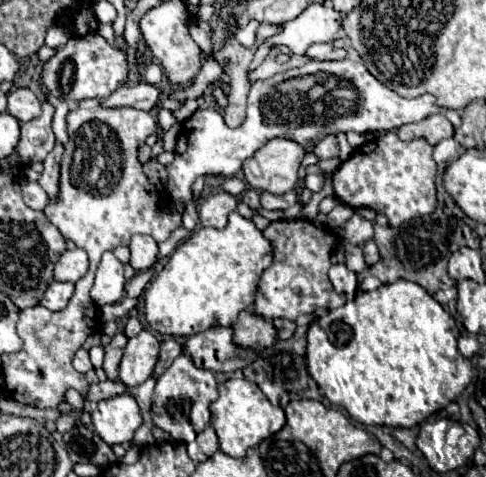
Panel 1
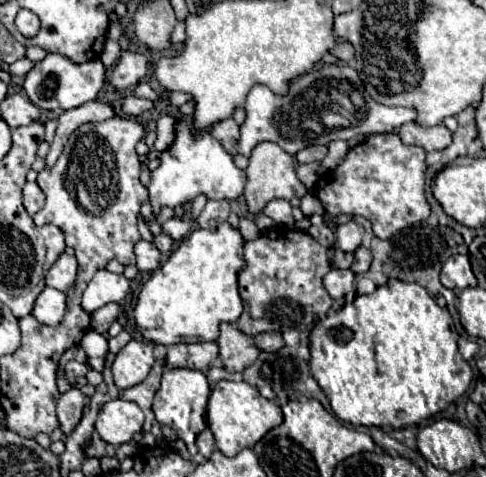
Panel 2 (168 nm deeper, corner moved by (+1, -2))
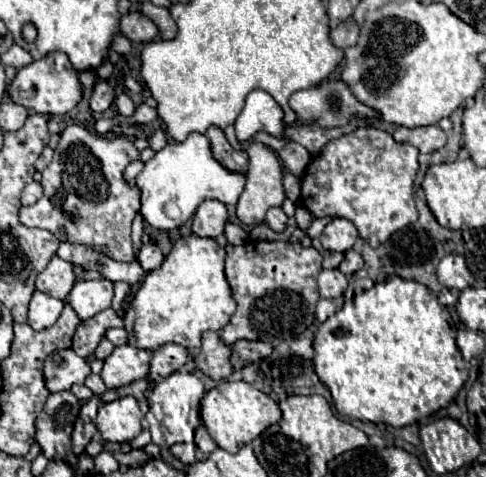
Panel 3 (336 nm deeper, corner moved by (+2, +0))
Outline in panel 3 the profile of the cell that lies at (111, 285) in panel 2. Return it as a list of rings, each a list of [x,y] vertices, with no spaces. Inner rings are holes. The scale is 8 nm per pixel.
[[[107,278],[81,280],[75,282],[69,292],[69,302],[81,320],[93,318],[95,314],[107,310],[113,298],[113,282]]]

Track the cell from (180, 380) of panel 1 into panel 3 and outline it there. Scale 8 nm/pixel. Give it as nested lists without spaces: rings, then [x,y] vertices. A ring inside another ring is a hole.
[[[173,372],[163,382],[159,382],[151,394],[147,396],[149,412],[147,422],[153,436],[153,444],[157,446],[173,446],[177,442],[193,442],[195,428],[201,424],[200,402],[205,394],[203,382],[191,372]]]

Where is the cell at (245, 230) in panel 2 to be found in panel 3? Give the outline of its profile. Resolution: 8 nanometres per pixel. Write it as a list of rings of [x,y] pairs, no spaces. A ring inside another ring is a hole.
[[[231,222],[225,226],[225,234],[229,244],[243,244],[249,238],[249,232],[241,224],[231,224]]]

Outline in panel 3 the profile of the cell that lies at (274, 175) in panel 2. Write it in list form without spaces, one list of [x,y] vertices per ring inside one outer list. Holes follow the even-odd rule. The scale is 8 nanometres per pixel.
[[[253,142],[247,148],[247,154],[249,154],[247,184],[245,184],[245,190],[243,190],[243,194],[239,196],[239,202],[237,202],[237,218],[245,226],[253,226],[253,220],[255,222],[263,222],[265,212],[271,206],[281,206],[283,200],[287,198],[287,192],[285,192],[285,186],[283,186],[283,166],[281,166],[281,160],[277,158],[277,154],[271,148],[267,148],[261,142]]]

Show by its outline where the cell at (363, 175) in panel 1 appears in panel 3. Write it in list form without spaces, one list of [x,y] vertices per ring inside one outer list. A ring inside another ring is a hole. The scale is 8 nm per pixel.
[[[361,126],[333,140],[313,158],[301,178],[301,202],[317,218],[339,216],[351,220],[359,236],[373,248],[387,242],[393,232],[419,218],[413,200],[413,182],[419,170],[417,148],[399,144],[381,128]]]

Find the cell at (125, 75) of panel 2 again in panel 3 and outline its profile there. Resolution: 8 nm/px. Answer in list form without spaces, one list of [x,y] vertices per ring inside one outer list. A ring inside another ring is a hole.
[[[99,80],[95,84],[95,90],[93,90],[93,96],[91,96],[91,110],[93,112],[103,112],[111,106],[115,98],[115,88],[107,82],[107,80]]]

